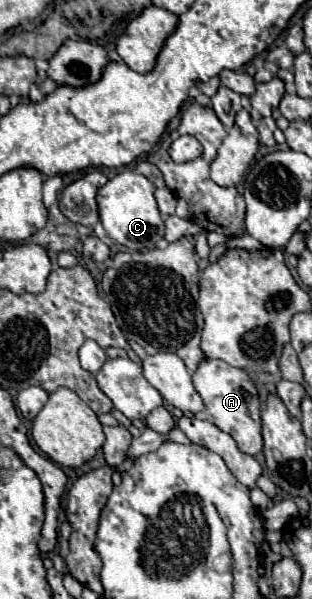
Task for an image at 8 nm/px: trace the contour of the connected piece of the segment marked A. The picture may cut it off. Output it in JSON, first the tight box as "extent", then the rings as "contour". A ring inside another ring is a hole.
{"extent":[193,359,263,455],"contour":[[[207,359],[193,373],[193,385],[199,391],[207,411],[213,415],[213,423],[235,439],[239,451],[247,455],[257,455],[263,449],[261,399],[259,399],[257,387],[251,381],[251,377],[243,369],[231,367],[225,361]]]}

